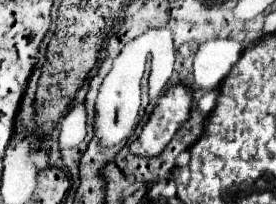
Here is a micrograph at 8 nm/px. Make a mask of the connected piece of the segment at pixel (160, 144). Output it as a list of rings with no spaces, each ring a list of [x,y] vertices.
[[[184,84],[170,86],[154,106],[142,134],[130,144],[132,154],[142,158],[158,156],[182,124],[190,118],[192,110],[192,88]]]

